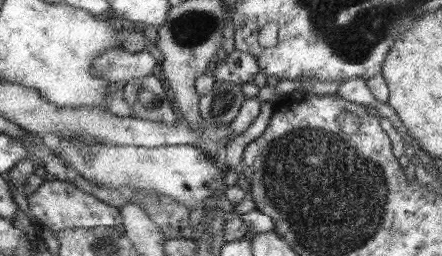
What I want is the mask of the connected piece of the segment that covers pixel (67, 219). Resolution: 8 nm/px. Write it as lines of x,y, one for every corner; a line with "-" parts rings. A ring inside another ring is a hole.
65,181
42,182
35,193
28,198
29,210
37,225
47,226
55,236
66,228
113,227
121,222
120,209
103,203
97,198
83,193

